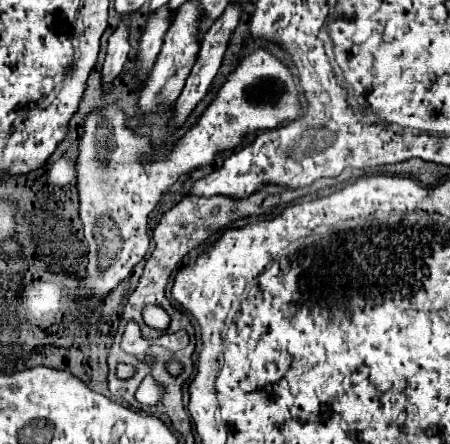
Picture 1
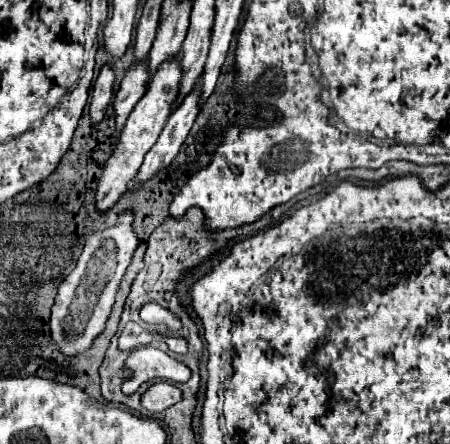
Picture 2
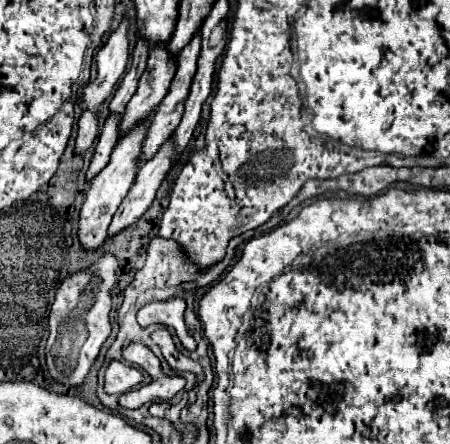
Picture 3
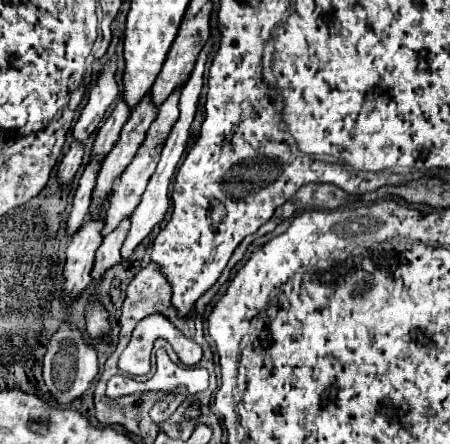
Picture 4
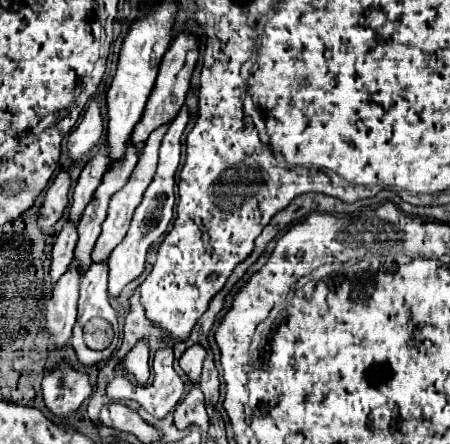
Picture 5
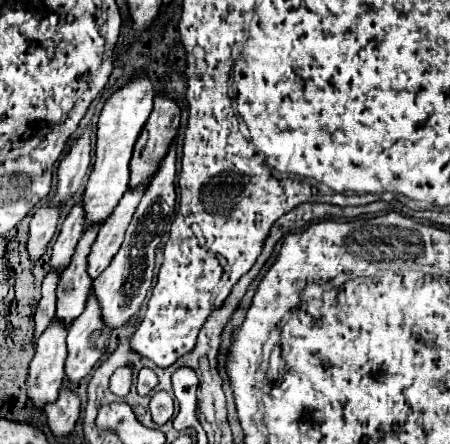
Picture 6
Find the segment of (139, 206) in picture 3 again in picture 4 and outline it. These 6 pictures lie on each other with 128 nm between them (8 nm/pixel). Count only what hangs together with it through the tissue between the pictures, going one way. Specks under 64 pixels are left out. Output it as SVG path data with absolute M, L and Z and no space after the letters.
M124 220L124 224L120 224L120 228L116 228L116 232L112 232L112 236L106 236L102 240L102 246L98 248L98 252L94 256L94 266L90 272L94 282L100 282L102 276L106 274L106 270L110 270L114 264L118 264L120 244L124 242L124 232L128 232L128 220Z

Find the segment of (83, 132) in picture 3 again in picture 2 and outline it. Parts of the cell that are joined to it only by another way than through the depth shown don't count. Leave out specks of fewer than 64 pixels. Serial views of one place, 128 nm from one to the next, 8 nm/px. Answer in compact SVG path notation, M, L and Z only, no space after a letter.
M104 66L100 76L96 78L94 82L94 88L92 88L92 98L90 98L90 120L92 120L92 126L96 126L98 122L102 122L104 114L106 114L106 106L110 104L112 100L112 80L114 80L114 72Z

